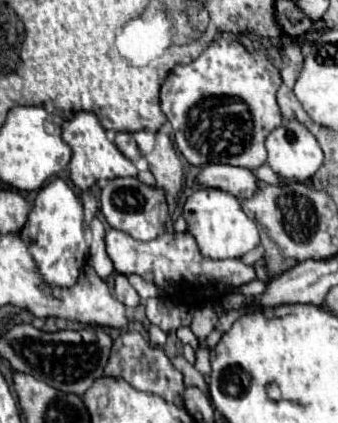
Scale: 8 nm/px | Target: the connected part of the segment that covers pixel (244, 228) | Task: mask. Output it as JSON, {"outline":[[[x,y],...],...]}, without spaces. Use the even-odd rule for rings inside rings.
{"outline":[[[219,188],[195,190],[183,208],[183,216],[189,224],[189,232],[199,242],[199,250],[207,258],[241,258],[261,242],[255,222],[243,212],[241,200]]]}

